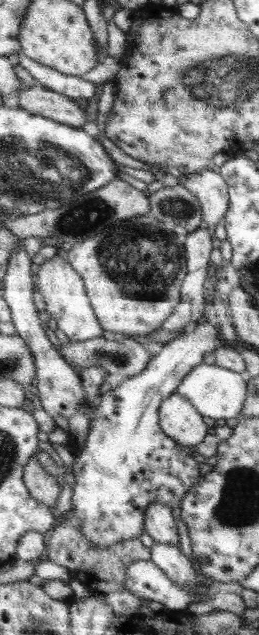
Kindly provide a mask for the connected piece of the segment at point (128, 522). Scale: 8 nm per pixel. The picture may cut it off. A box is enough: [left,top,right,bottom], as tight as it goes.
[69,320,220,548]

